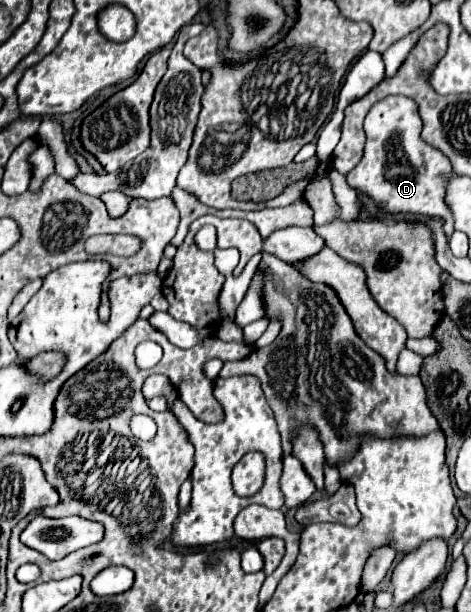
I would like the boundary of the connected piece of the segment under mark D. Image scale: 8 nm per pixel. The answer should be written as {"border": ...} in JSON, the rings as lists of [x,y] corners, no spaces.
{"border":[[[387,96],[371,106],[365,118],[365,154],[347,174],[351,188],[365,192],[385,212],[423,214],[429,218],[451,218],[443,202],[445,178],[453,174],[449,158],[421,138],[421,118],[417,104],[407,96]]]}

